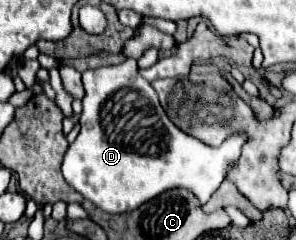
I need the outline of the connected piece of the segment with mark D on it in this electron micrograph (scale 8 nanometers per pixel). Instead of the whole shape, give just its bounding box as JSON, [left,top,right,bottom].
[62,59,248,213]

